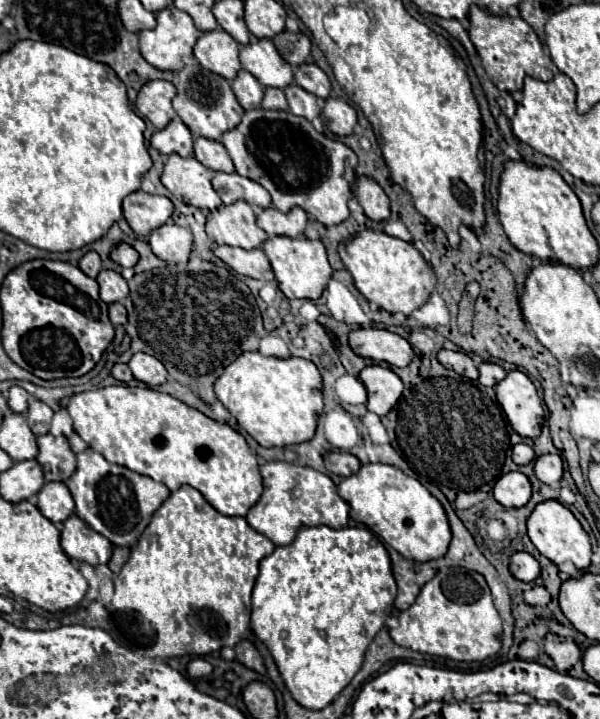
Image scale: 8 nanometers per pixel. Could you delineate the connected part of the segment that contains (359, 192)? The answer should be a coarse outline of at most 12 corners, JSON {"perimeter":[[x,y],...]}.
{"perimeter":[[357,177],[353,193],[365,215],[389,217],[389,197],[371,177]]}

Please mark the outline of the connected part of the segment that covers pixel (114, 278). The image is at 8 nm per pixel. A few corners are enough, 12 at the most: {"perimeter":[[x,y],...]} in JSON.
{"perimeter":[[117,271],[97,275],[99,295],[105,303],[129,295],[127,281]]}

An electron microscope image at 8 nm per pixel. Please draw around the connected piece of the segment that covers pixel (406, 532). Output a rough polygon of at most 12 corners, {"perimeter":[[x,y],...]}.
{"perimeter":[[387,463],[339,485],[349,515],[405,559],[441,559],[443,505]]}

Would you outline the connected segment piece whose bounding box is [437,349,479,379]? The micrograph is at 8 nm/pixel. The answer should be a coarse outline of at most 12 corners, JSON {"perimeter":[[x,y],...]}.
{"perimeter":[[441,349],[439,363],[467,379],[477,379],[473,359]]}

